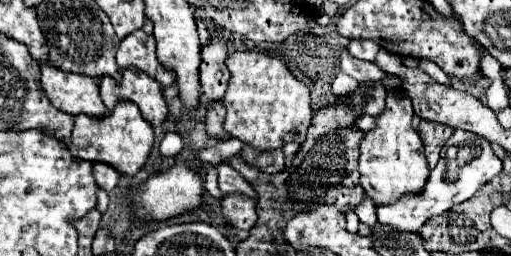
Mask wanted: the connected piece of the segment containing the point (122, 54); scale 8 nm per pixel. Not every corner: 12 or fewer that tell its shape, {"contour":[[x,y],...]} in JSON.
{"contour":[[143,31],[121,41],[117,65],[135,67],[163,89],[175,73],[155,57],[155,39]]}

